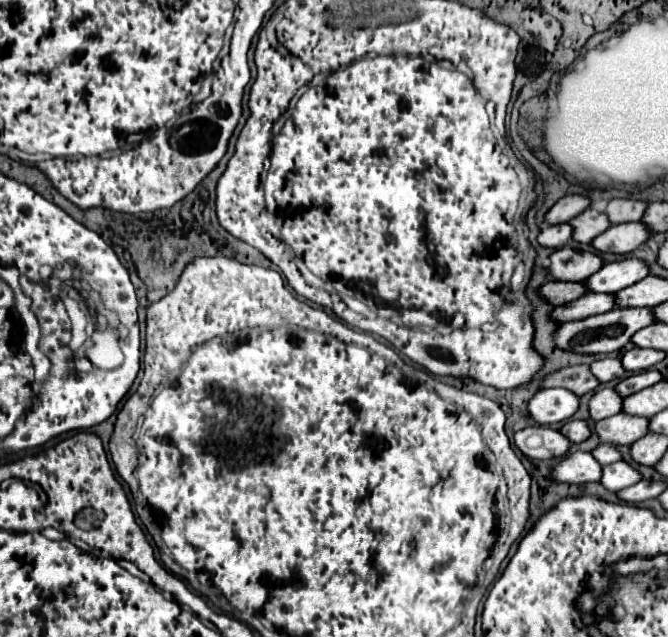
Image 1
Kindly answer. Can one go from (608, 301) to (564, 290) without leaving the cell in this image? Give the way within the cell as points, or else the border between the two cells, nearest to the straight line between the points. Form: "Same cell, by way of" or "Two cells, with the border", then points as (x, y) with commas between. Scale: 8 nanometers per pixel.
Two cells, with the border (555, 306), (567, 305), (572, 301), (576, 301), (576, 299), (580, 299), (582, 295), (587, 295), (589, 292)

